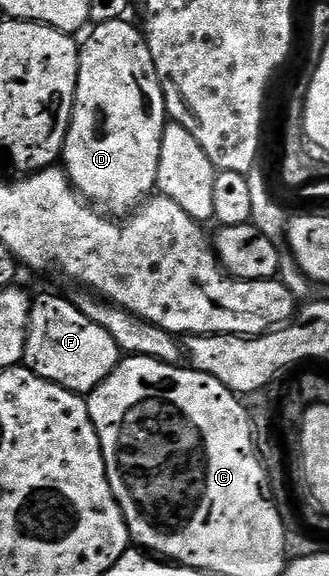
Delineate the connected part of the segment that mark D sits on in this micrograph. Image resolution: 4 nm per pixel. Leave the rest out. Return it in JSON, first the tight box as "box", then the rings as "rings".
{"box":[61,18,168,217],"rings":[[[126,18],[105,21],[90,28],[91,36],[79,48],[77,93],[71,124],[65,137],[61,166],[84,199],[115,217],[126,217],[139,210],[156,190],[157,161],[161,157],[161,137],[168,125],[163,90],[149,53],[147,36]]]}

